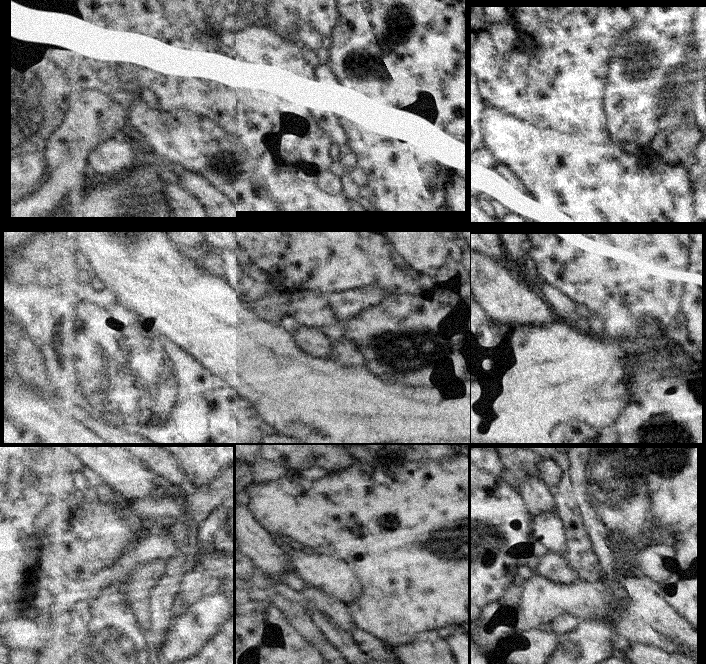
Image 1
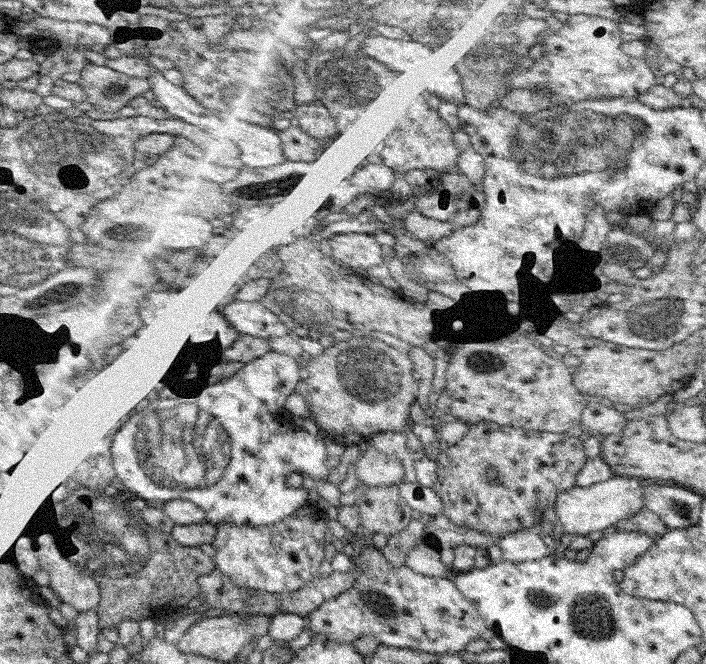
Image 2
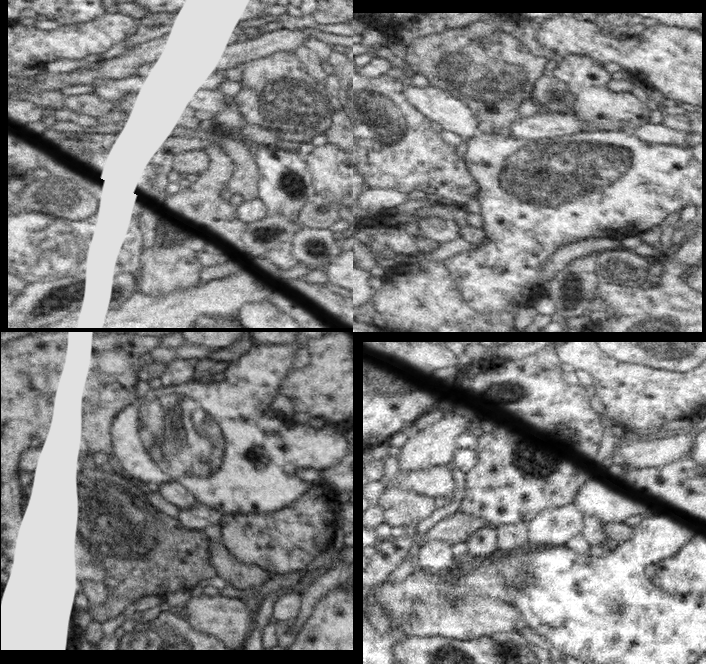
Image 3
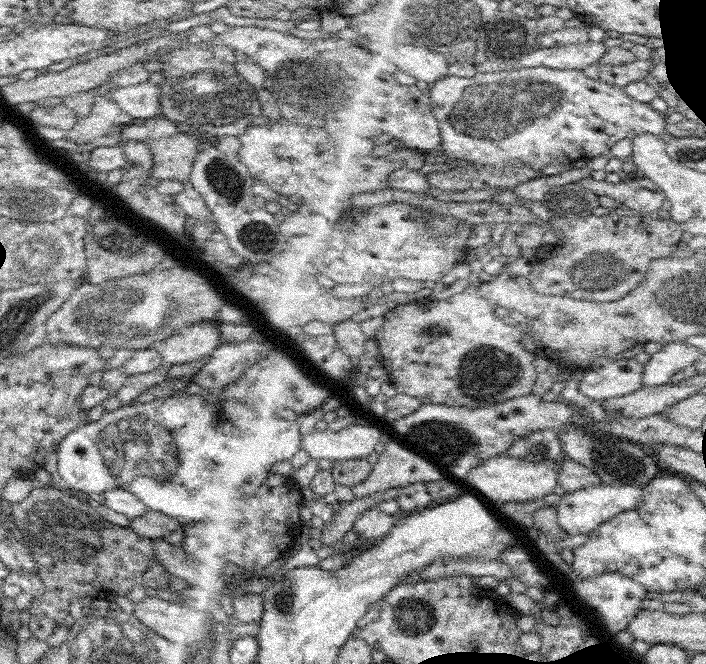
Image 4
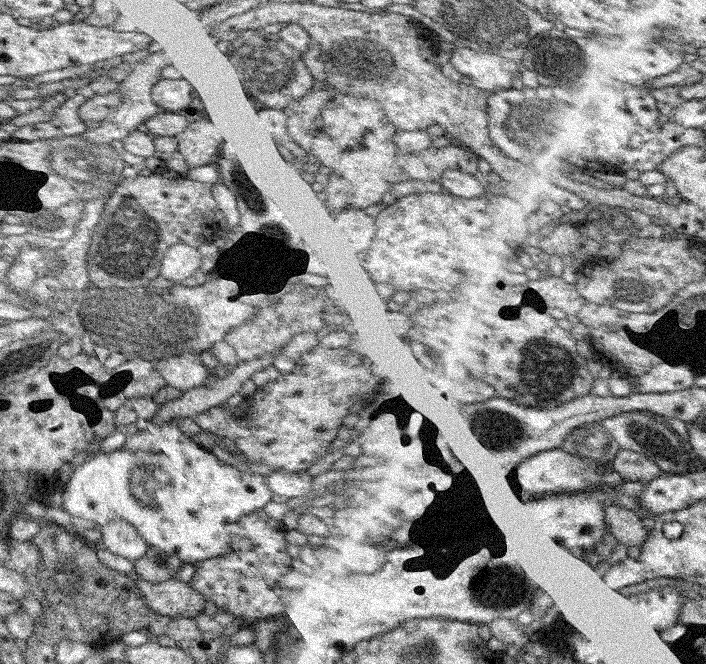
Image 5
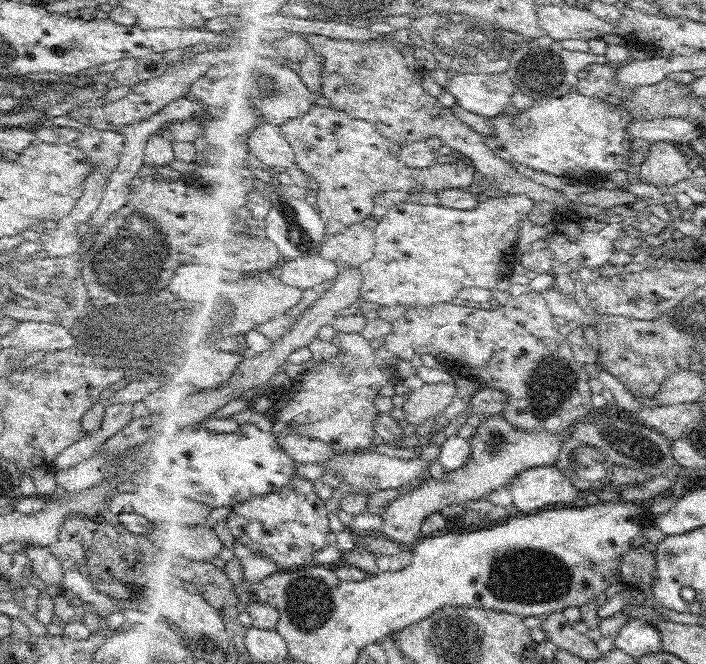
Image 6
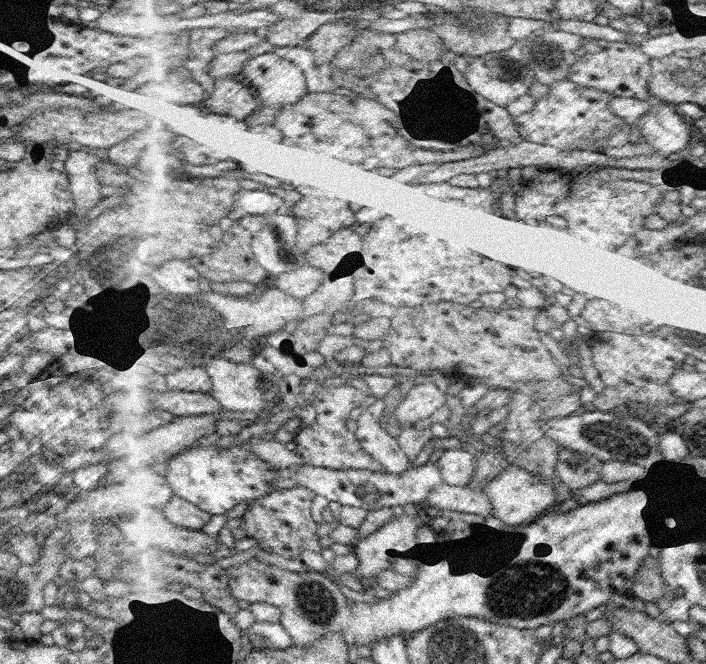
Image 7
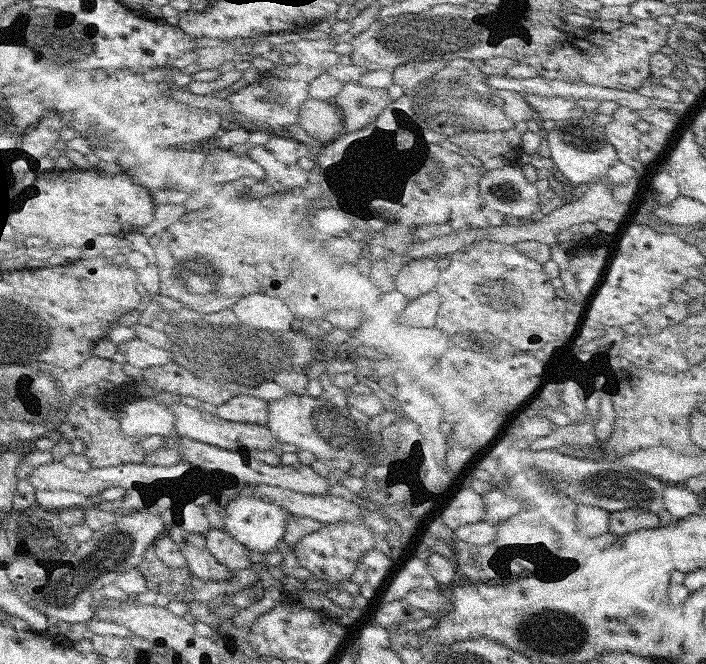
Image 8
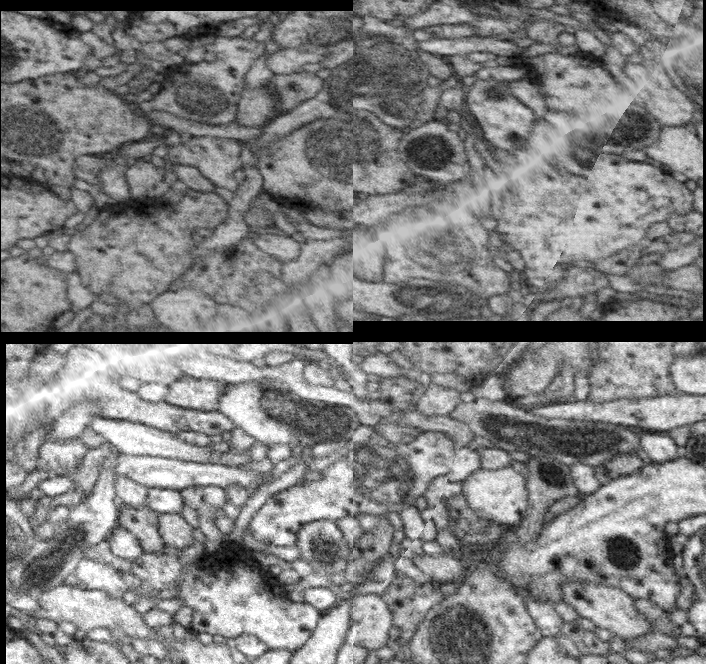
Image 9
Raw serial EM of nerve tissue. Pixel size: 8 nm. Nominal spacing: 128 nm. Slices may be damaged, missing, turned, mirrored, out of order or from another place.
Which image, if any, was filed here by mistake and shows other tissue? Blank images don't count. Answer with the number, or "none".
1

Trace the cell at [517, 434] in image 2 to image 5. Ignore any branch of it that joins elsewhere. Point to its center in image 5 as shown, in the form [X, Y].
[493, 438]

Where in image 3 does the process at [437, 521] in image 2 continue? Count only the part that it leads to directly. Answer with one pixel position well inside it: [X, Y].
[458, 527]

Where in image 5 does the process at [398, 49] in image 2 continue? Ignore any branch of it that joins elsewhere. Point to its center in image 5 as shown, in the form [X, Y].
[488, 72]

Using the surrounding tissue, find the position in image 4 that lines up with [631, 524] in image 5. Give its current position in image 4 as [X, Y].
[571, 534]

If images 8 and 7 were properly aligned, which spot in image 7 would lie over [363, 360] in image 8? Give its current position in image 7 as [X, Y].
[298, 321]

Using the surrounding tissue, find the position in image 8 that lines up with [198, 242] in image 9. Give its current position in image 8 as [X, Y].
[282, 247]

